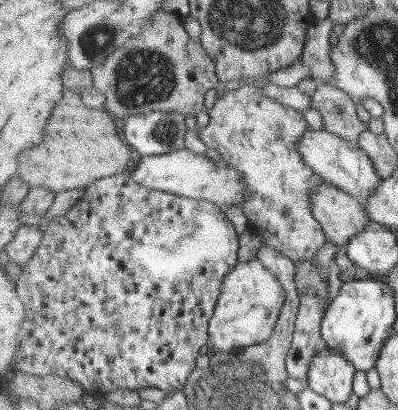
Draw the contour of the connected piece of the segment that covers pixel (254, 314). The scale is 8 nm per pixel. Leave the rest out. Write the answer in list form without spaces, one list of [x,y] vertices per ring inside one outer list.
[[[256,258],[247,263],[238,263],[237,267],[226,277],[214,317],[210,319],[209,345],[216,347],[219,353],[223,351],[230,353],[240,348],[267,342],[274,334],[275,327],[277,327],[283,303],[285,303],[285,289],[283,289],[279,279],[275,279],[275,275],[269,271],[266,265],[263,265]]]

